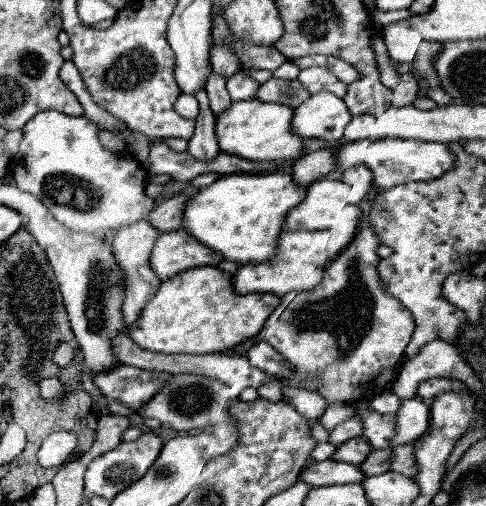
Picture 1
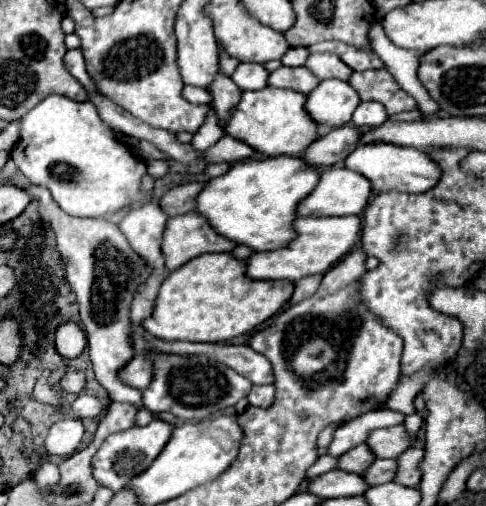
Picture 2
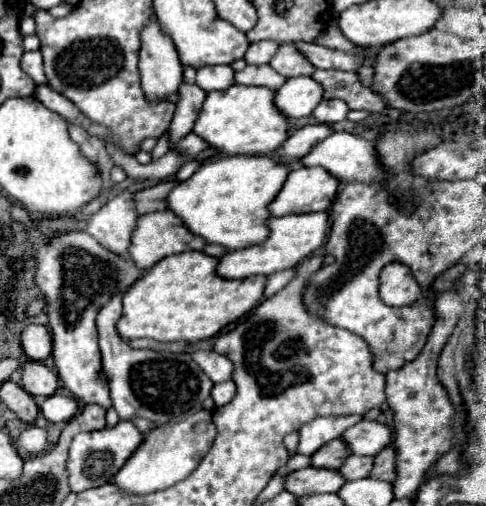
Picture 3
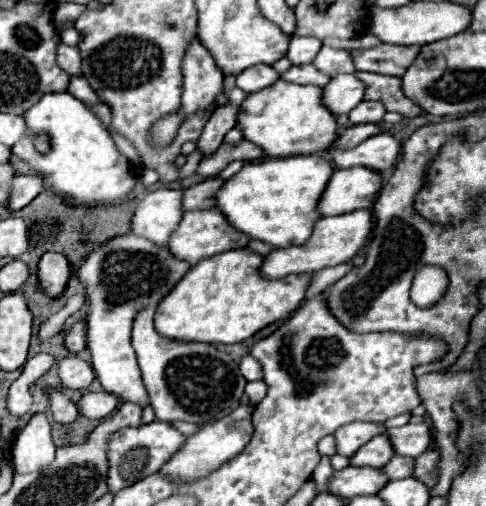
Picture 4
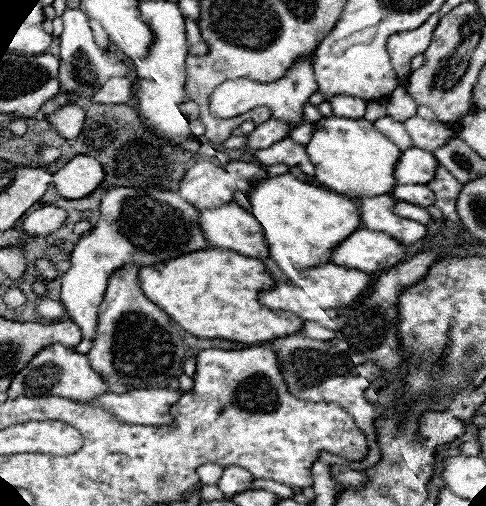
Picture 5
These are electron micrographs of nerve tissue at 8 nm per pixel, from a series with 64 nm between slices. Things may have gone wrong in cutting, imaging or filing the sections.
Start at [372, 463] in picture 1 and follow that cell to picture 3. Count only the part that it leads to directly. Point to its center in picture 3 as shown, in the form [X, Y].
[357, 467]

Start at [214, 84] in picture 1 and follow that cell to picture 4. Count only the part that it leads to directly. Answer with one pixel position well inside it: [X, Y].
[224, 118]

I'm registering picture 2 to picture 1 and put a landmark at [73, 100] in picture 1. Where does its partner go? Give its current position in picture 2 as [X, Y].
[78, 88]

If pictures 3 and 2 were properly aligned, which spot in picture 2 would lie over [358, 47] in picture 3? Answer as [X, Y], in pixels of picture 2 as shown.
[398, 49]

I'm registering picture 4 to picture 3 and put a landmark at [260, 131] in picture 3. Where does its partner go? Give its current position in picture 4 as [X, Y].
[298, 132]

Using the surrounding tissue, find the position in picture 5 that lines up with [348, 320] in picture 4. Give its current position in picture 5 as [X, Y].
[299, 378]

